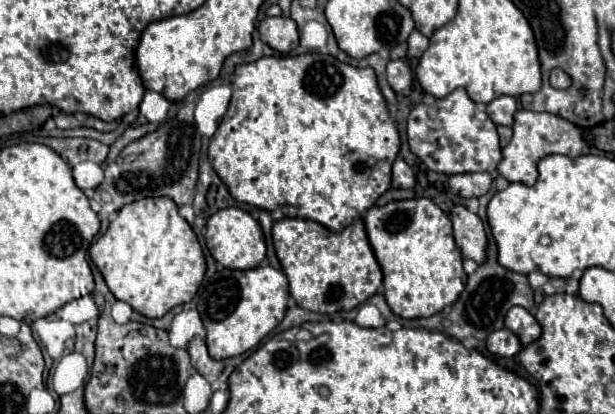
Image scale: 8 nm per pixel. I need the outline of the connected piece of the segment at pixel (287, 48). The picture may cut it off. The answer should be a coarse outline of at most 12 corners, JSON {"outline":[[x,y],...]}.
{"outline":[[265,18],[259,24],[261,42],[277,52],[299,44],[291,18]]}

